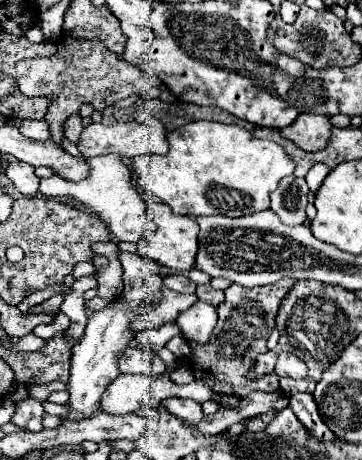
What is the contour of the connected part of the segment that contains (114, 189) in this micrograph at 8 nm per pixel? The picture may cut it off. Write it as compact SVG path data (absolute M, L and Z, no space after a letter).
M118 155L94 157L88 163L92 169L84 181L67 184L66 180L52 175L40 180L39 192L46 197L63 196L63 193L74 197L78 203L82 203L84 207L94 211L110 227L110 231L118 237L118 241L136 243L142 237L142 229L148 219L148 213L146 213L146 203L144 203L142 195L130 183L130 179L132 179L130 169L122 163L122 159Z

